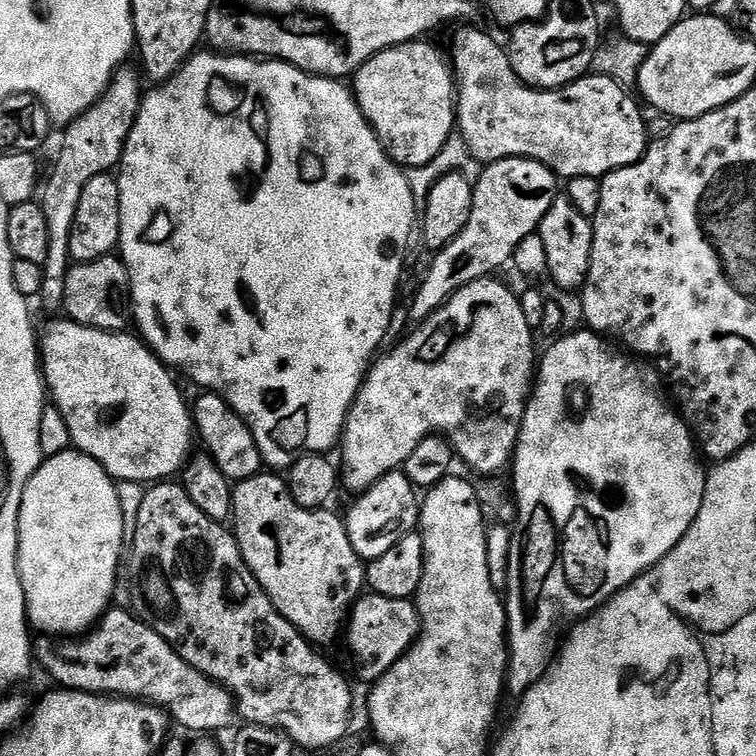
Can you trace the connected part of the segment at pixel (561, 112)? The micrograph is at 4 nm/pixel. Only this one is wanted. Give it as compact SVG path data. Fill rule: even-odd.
M472 26L455 29L457 32L452 40L450 64L454 69L458 132L464 137L464 144L473 158L481 162L495 162L508 160L511 156L521 156L542 162L560 178L603 178L607 172L637 164L644 157L644 150L650 143L646 116L645 113L640 113L640 108L636 105L637 97L632 97L625 85L605 76L585 74L572 84L565 84L555 90L530 88L514 74L505 45L501 41L499 44L480 28L468 27Z

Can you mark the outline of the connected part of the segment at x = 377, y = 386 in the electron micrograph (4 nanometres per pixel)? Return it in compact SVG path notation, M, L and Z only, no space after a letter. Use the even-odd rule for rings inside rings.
M496 278L475 280L448 297L441 308L435 308L425 320L419 321L415 327L416 329L397 348L390 349L388 353L385 351L369 367L368 375L364 377L364 382L356 395L356 401L348 411L348 421L344 424L342 443L338 448L341 460L338 464L338 480L343 491L345 488L346 491L352 492L351 494L359 494L370 490L370 486L374 486L374 482L378 482L386 474L403 469L406 458L410 458L410 454L414 454L414 446L418 446L418 442L422 442L427 436L433 434L445 437L452 445L455 455L459 459L461 456L476 471L474 472L476 474L499 473L499 468L507 469L513 459L516 443L520 437L524 407L528 405L528 397L534 387L534 373L538 368L538 352L536 356L536 344L532 341L534 330L530 326L526 326L526 318L522 314L519 295L515 291L512 293L506 285L499 284Z

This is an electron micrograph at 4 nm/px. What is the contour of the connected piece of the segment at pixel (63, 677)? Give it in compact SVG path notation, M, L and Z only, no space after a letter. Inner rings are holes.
M109 607L100 617L98 623L83 638L73 639L71 642L56 642L39 649L38 664L45 668L59 687L73 692L94 692L107 694L113 698L127 698L145 704L151 704L163 710L173 721L176 720L188 732L196 734L216 734L228 723L234 720L234 697L223 684L217 684L209 676L203 676L194 666L187 664L177 652L172 649L152 629L151 623L137 618L125 608Z

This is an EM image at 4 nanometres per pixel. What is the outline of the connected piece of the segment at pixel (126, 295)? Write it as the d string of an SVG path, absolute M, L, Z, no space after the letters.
M115 255L103 256L85 264L73 263L64 275L64 299L67 319L87 328L97 328L103 332L122 332L130 324L130 293L128 271L123 259Z

